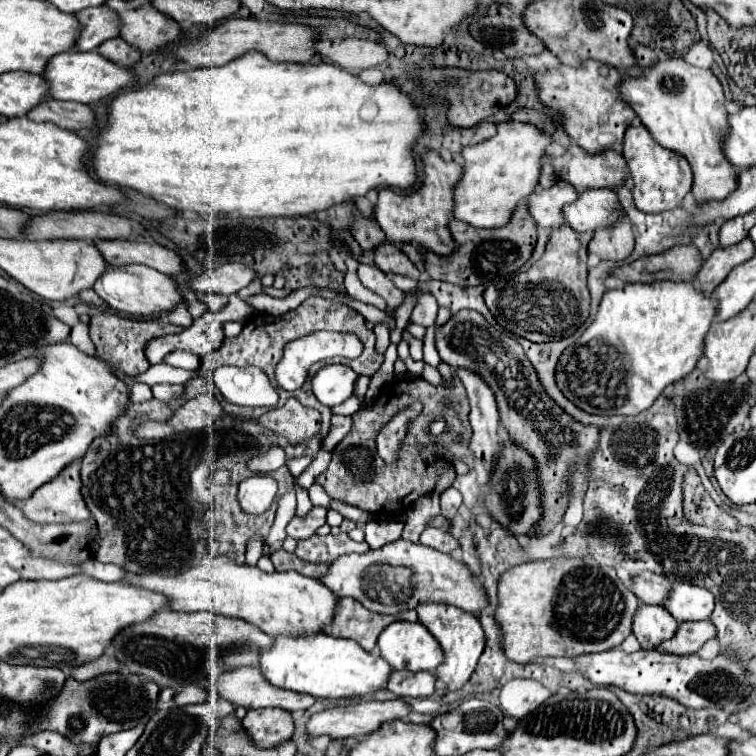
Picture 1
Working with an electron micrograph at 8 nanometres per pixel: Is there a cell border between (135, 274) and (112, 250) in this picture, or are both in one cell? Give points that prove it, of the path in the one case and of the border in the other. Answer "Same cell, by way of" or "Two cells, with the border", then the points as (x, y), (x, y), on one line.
Two cells, with the border (109, 266), (145, 265), (160, 271), (160, 273), (174, 277)

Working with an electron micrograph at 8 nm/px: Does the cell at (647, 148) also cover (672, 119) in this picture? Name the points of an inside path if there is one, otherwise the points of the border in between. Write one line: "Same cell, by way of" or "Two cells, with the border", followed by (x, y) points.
Two cells, with the border (640, 123), (646, 126), (652, 137), (662, 147), (675, 151), (688, 160), (693, 173), (690, 197)

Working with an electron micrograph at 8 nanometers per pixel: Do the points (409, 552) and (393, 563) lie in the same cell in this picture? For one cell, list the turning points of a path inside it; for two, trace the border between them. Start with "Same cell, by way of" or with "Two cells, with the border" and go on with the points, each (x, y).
Same cell, by way of (406, 561)

